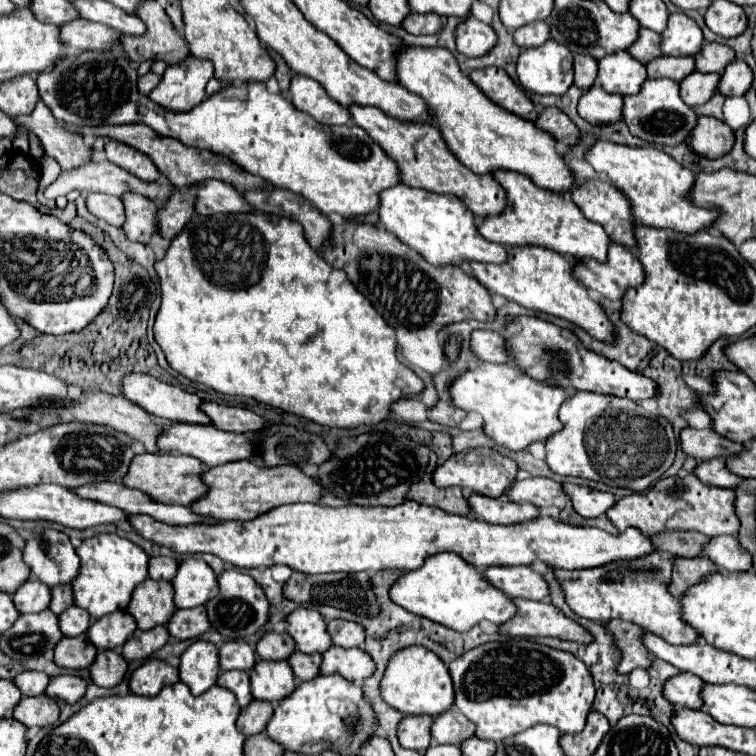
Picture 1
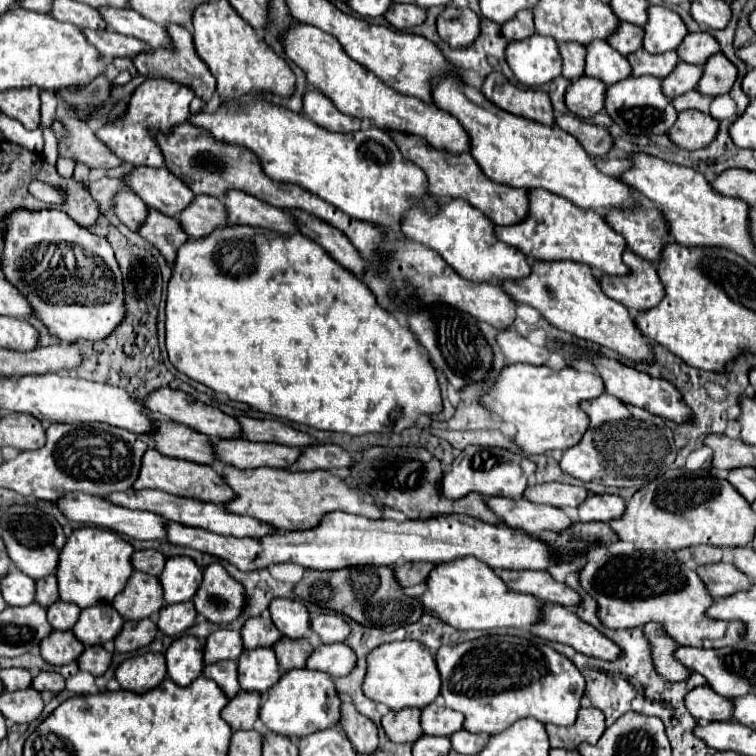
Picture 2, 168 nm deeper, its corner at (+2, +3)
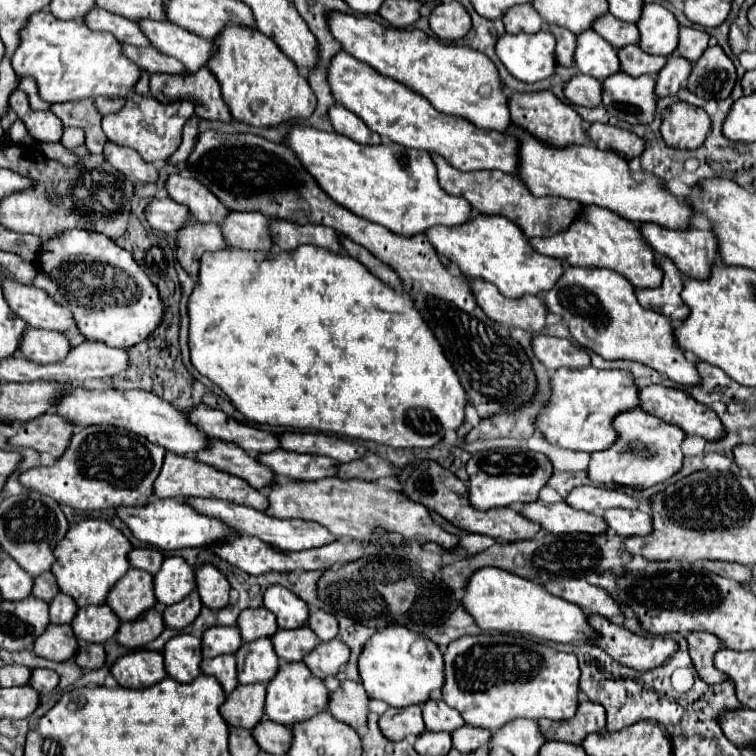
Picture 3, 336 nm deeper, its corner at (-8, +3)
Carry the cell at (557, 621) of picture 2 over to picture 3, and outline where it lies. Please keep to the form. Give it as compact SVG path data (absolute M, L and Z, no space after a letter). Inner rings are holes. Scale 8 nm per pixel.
M601 615L589 617L589 621L595 625L595 629L599 629L599 633L603 633L597 647L631 669L647 671L651 667L663 665L677 651L677 643L673 639L633 635L631 631L611 623Z

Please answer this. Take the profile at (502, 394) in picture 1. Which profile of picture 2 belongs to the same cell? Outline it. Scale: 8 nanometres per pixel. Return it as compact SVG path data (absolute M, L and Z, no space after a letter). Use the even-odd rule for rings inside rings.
M509 365L501 371L499 379L491 385L483 397L483 405L497 413L505 423L517 427L515 443L523 453L547 453L553 449L565 451L583 439L589 427L589 417L581 409L583 401L597 399L605 393L603 379L593 373L581 373L573 367L563 367L561 371L549 365Z

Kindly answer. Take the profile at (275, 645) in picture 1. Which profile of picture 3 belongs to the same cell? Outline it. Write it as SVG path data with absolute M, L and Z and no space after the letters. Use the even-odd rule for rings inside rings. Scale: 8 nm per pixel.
M245 609L239 619L237 619L237 627L241 631L243 641L255 641L261 637L273 637L277 633L277 619L275 615L265 609Z

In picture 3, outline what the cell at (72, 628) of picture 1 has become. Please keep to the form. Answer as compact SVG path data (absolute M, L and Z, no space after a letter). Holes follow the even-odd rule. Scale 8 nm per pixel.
M59 593L51 603L49 603L49 615L51 615L51 623L55 625L63 625L63 623L71 623L75 619L77 613L77 605L73 601L73 597Z

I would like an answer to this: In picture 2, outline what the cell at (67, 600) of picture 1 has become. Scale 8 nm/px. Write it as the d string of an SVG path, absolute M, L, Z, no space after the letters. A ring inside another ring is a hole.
M47 575L47 577L39 579L37 581L37 591L35 591L35 603L39 603L41 607L47 607L57 599L59 599L59 593L57 593L55 575Z

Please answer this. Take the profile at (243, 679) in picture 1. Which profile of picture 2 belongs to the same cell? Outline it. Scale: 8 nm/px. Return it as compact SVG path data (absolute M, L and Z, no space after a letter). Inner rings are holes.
M217 661L203 667L203 675L207 679L213 679L223 693L233 699L239 693L239 681L237 681L237 663L235 661Z

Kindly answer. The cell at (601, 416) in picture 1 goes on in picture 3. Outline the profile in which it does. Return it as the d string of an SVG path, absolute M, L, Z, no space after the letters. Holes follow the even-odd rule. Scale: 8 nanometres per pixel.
M633 409L629 413L619 413L615 417L613 427L617 431L615 443L605 449L605 451L595 451L591 453L591 463L587 469L587 475L593 483L597 485L607 485L607 487L651 487L657 485L671 475L675 475L681 465L683 465L683 453L681 453L681 441L685 433L669 425L643 409Z

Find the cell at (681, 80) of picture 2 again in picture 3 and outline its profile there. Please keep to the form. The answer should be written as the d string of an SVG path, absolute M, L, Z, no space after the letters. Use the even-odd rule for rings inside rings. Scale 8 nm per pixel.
M669 55L667 65L661 69L661 75L657 77L657 97L677 95L681 87L685 87L687 77L691 75L691 63L685 57Z

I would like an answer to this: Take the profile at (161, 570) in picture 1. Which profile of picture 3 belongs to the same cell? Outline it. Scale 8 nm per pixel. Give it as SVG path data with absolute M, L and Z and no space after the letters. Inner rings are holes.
M133 549L129 553L129 563L131 567L143 569L151 575L155 575L165 561L165 555L159 549Z

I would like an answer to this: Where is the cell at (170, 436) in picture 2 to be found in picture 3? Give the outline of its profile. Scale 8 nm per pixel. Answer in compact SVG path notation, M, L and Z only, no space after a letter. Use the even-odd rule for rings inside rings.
M211 439L211 449L195 453L195 459L229 475L237 475L255 489L265 489L273 481L273 471L269 467L261 465L255 457L249 457L245 449L229 441Z

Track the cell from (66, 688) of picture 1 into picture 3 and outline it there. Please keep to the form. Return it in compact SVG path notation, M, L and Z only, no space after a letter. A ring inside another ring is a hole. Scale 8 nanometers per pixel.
M35 669L31 673L31 687L37 689L41 695L53 691L57 685L59 685L59 675L51 669Z

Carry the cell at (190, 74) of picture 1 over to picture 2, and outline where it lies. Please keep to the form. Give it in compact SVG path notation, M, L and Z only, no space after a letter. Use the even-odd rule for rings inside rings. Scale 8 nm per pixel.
M143 81L131 93L125 113L115 121L99 127L97 137L127 163L163 167L163 153L153 137L153 131L159 129L163 123L163 133L167 135L175 125L187 121L191 99L193 93L189 93L189 89L181 89L181 85L169 85L169 81Z

